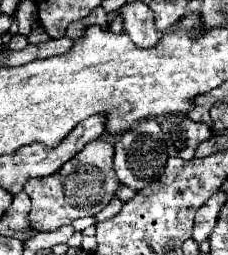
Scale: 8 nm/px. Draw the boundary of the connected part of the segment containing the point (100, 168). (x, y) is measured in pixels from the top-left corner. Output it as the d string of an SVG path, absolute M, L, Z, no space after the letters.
M101 139L91 141L73 159L69 159L57 173L49 175L49 177L29 179L25 183L25 193L31 197L31 203L33 203L31 213L29 213L29 221L31 221L33 229L37 229L37 231L55 231L57 227L69 225L75 219L97 215L115 197L119 187L121 187L121 181L117 181L117 175L113 173L113 145L107 141L101 141Z

